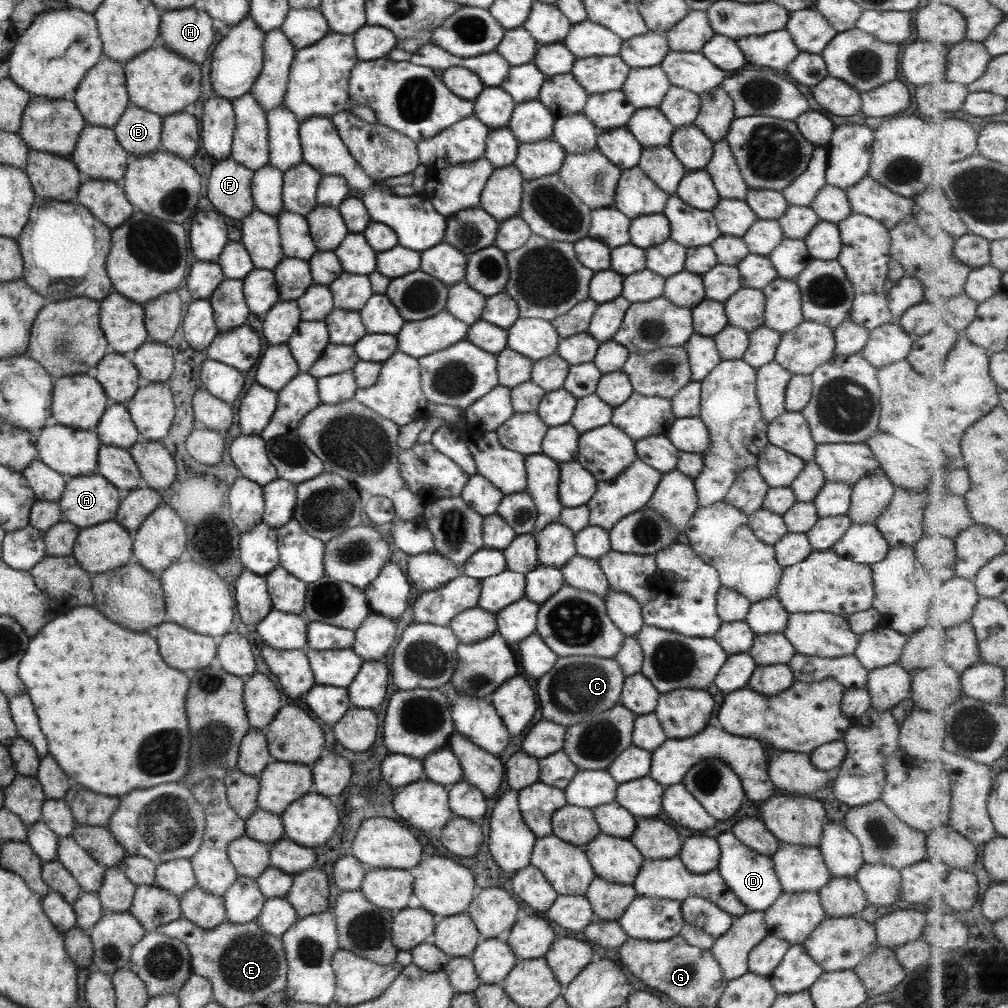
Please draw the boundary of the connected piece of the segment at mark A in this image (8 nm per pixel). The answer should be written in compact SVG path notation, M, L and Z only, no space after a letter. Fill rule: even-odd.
M93 472L90 475L71 477L56 503L61 511L59 522L70 522L82 529L101 522L113 521L120 501L119 492L110 482Z

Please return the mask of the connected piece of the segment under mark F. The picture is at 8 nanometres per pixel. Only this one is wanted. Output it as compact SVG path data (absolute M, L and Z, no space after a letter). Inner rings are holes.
M231 158L213 163L207 181L206 196L217 213L224 218L240 221L253 211L253 173Z

